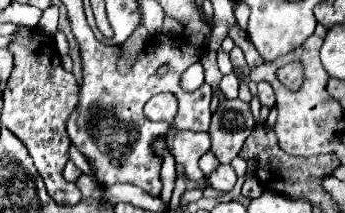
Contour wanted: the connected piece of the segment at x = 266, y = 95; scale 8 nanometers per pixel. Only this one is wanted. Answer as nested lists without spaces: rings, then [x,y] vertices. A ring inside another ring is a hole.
[[[265,81],[258,83],[258,97],[261,105],[272,107],[275,105],[275,94],[271,85]]]

